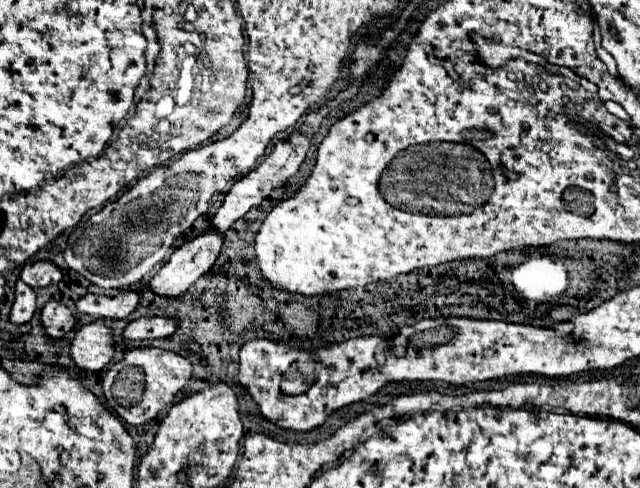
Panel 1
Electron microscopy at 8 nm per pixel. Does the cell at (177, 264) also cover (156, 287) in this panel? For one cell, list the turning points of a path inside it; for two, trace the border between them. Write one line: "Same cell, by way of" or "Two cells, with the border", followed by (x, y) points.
Same cell, by way of (167, 275)

